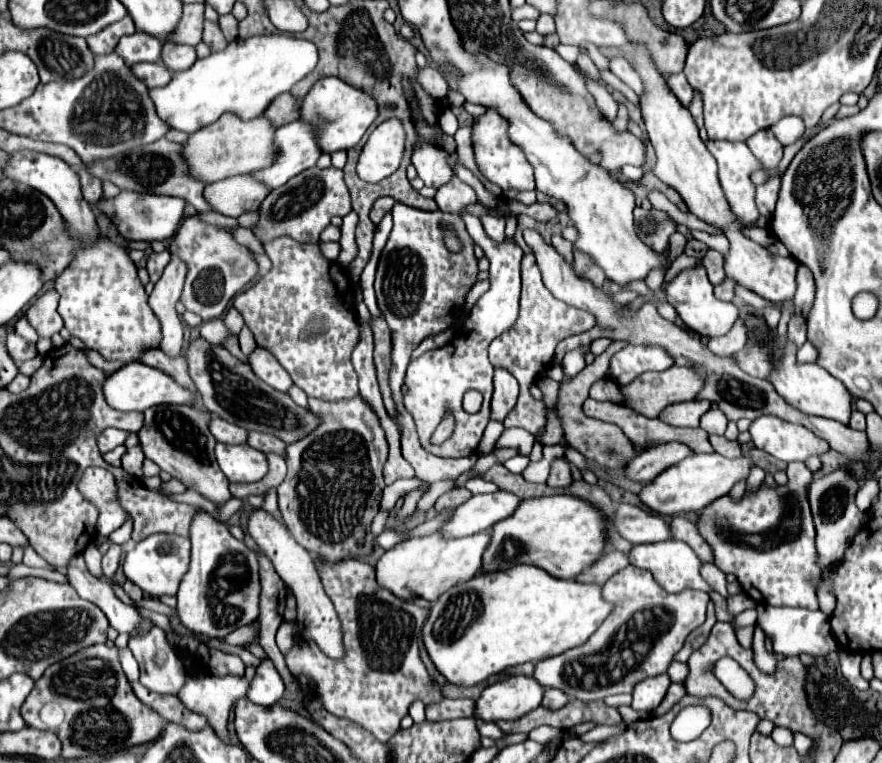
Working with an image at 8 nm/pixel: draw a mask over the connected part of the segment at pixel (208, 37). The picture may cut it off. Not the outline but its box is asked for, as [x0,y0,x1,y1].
[203,21,227,51]

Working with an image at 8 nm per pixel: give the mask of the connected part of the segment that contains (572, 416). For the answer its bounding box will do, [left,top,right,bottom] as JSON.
[557,341,635,467]

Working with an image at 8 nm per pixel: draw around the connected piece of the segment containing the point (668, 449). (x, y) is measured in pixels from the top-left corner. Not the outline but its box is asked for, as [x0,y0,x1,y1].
[625,443,693,483]

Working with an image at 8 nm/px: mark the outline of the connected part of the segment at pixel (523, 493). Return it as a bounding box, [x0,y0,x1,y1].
[483,465,555,499]

